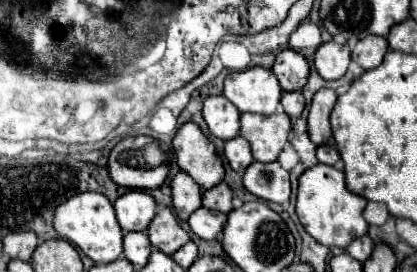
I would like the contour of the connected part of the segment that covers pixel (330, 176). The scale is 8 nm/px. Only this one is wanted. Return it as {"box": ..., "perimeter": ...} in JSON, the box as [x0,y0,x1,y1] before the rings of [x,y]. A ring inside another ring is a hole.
{"box":[297,164,367,248],"perimeter":[[[315,164],[313,168],[305,170],[299,178],[299,192],[297,192],[297,216],[303,228],[323,246],[339,246],[347,248],[355,238],[367,234],[367,222],[363,218],[367,200],[357,196],[345,188],[345,174],[343,170],[327,164]]]}

